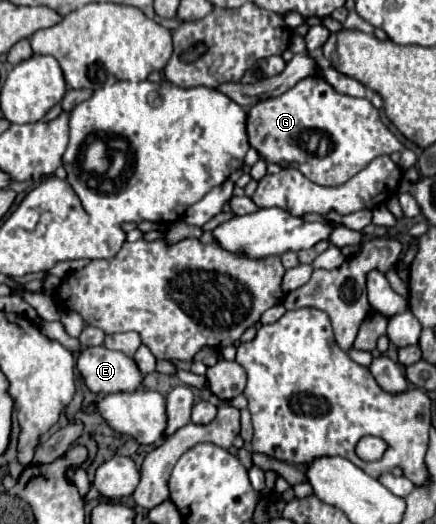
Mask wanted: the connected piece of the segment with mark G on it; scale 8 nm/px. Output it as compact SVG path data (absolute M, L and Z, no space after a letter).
M319 75L305 77L287 93L251 107L247 133L251 147L255 147L267 163L277 163L283 169L295 167L307 179L325 187L343 185L375 157L391 155L393 151L401 153L406 169L417 161L416 154L401 145L383 125L371 101L337 93Z

